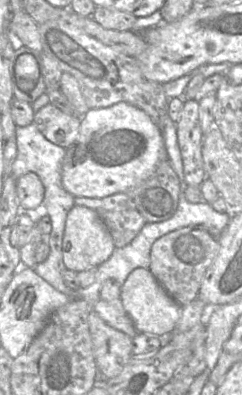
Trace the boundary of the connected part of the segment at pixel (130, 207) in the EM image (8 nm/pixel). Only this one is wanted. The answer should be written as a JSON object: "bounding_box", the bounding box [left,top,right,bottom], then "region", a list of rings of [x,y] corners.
{"bounding_box":[75,159,179,248],"region":[[[168,159],[160,162],[155,173],[137,187],[103,198],[75,197],[75,205],[90,208],[98,213],[108,228],[116,248],[133,241],[144,225],[171,218],[179,202],[179,178]]]}

